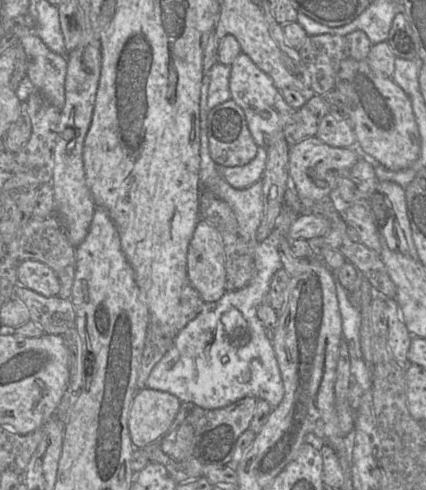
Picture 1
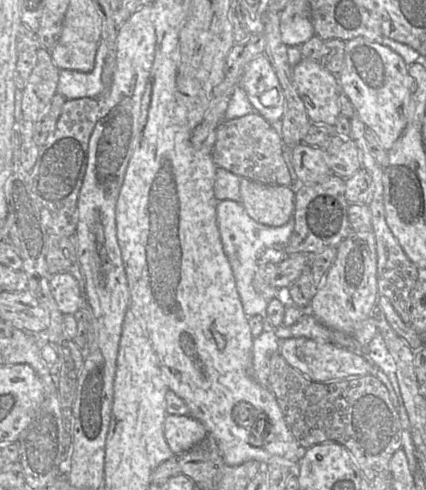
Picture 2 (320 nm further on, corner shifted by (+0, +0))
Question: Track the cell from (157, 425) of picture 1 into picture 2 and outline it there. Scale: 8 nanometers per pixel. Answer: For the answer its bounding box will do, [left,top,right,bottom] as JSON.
[164,414,208,454]

